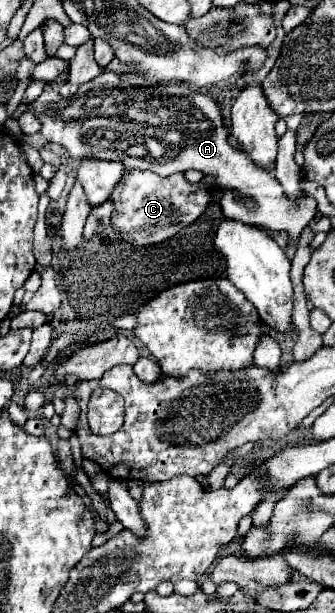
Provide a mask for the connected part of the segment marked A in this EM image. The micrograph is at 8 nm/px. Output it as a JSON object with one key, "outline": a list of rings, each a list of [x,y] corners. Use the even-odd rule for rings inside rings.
{"outline":[[[104,72],[80,86],[72,98],[54,96],[52,88],[46,88],[28,104],[26,112],[34,112],[42,124],[40,134],[48,142],[64,146],[74,160],[116,160],[130,170],[150,170],[158,176],[186,170],[198,170],[210,176],[226,218],[270,231],[284,231],[290,238],[296,238],[314,218],[316,200],[312,196],[306,196],[302,204],[290,204],[290,200],[282,196],[282,186],[274,180],[274,174],[254,168],[254,164],[228,142],[222,108],[214,98],[188,84],[132,86],[128,82],[124,74]],[[50,108],[64,112],[64,116],[52,118],[52,114],[48,114]]]}

